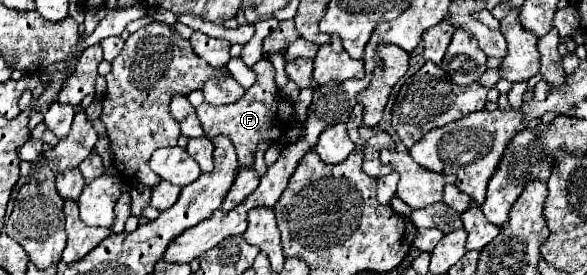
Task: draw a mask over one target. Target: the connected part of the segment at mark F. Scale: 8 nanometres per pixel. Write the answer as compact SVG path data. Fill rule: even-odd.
M264 57L256 65L252 65L250 69L256 73L256 81L252 87L246 89L246 93L236 103L230 103L230 105L202 103L196 107L204 135L208 139L224 135L232 141L232 145L236 147L236 157L238 157L240 169L250 167L254 163L254 153L256 153L260 143L266 143L266 145L278 143L284 137L286 127L290 125L290 121L296 115L294 107L282 99L276 83L274 83L274 67L272 67L270 59ZM282 105L286 107L284 111L282 111Z

